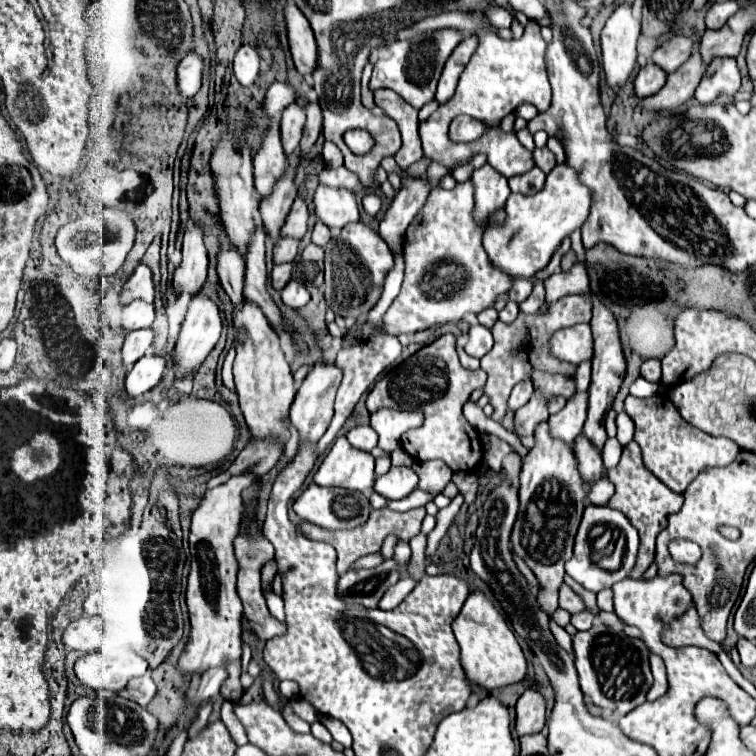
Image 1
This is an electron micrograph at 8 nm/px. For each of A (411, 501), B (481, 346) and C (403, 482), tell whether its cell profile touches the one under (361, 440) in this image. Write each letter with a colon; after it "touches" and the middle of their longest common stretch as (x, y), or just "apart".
A: apart
B: apart
C: apart

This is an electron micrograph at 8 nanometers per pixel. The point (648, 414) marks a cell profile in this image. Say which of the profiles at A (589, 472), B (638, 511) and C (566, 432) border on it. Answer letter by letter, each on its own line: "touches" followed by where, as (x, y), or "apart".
A: apart
B: touches (651, 471)
C: apart

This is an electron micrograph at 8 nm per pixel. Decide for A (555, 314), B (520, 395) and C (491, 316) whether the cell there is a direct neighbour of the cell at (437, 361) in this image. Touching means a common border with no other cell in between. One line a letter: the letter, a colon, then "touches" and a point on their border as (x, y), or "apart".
A: touches (486, 377)
B: apart
C: apart

